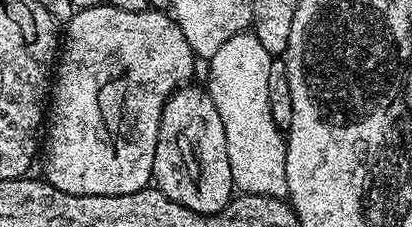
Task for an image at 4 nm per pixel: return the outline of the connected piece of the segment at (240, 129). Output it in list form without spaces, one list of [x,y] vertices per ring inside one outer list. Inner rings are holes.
[[[259,46],[253,49],[253,52],[248,48],[241,50],[240,56],[244,59],[241,64],[236,60],[230,61],[229,64],[219,64],[221,62],[219,59],[209,59],[206,91],[218,110],[218,118],[222,118],[233,185],[241,193],[273,195],[274,198],[285,199],[288,196],[286,176],[288,142],[285,133],[274,122],[274,114],[270,110],[270,86],[266,86],[266,96],[220,96],[220,82],[232,82],[244,86],[252,82],[264,84],[264,80],[270,80],[272,64],[262,62],[266,62],[266,58],[274,58],[273,53],[265,52]]]

